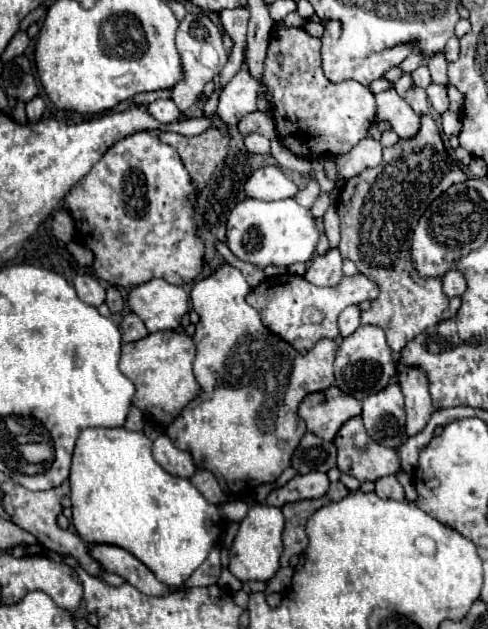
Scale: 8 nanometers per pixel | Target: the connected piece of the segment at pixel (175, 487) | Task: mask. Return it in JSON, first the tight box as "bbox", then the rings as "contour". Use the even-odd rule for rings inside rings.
{"bbox":[70,429,222,587],"contour":[[[84,429],[76,441],[70,469],[72,523],[88,545],[114,545],[136,555],[168,587],[184,585],[222,539],[222,515],[206,501],[190,479],[166,473],[152,457],[152,441],[144,433],[116,429]]]}

